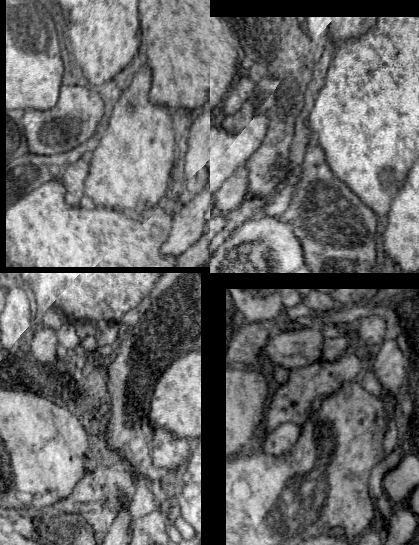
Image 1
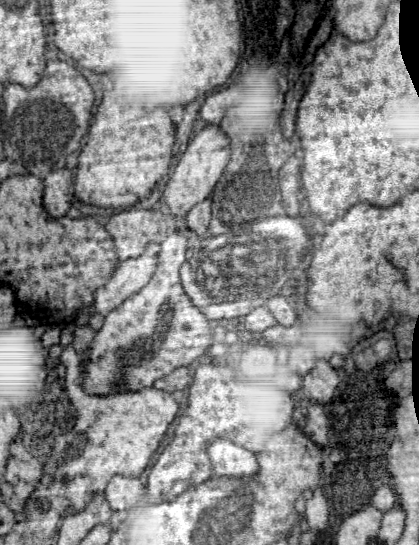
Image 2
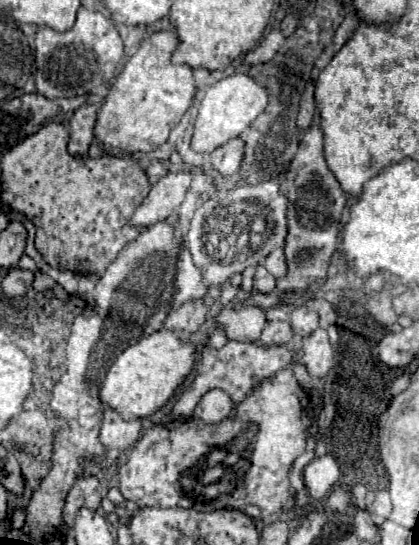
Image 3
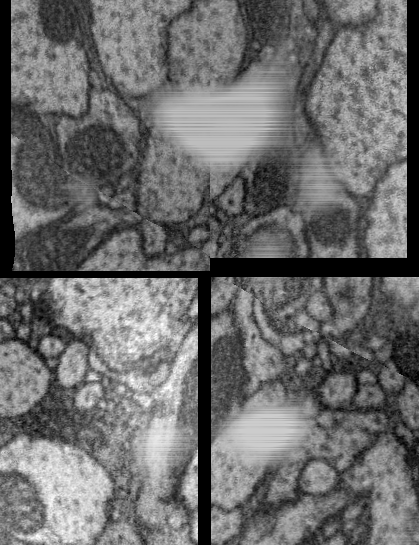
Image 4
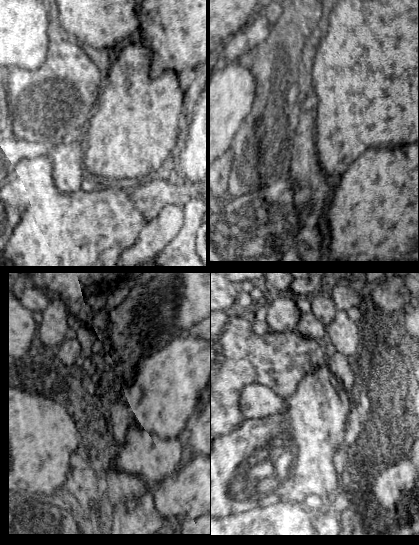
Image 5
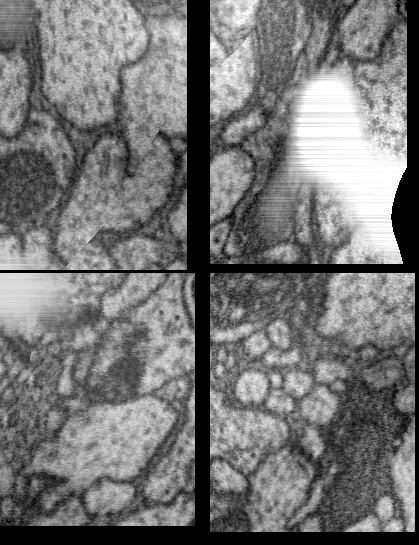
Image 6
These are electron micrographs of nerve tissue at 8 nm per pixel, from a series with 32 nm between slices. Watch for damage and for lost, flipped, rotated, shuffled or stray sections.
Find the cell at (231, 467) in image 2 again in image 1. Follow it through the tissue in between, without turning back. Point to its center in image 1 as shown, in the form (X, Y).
(281, 441)

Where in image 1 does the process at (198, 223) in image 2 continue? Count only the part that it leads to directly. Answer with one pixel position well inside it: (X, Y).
(232, 194)

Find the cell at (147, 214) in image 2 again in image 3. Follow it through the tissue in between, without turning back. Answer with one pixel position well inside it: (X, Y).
(155, 172)

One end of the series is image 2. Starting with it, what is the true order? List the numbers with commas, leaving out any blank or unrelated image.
2, 6, 5, 4, 3, 1

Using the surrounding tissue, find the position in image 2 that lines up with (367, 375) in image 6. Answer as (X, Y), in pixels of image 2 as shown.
(359, 351)

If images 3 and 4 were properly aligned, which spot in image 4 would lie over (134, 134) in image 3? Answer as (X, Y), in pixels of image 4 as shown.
(173, 207)

